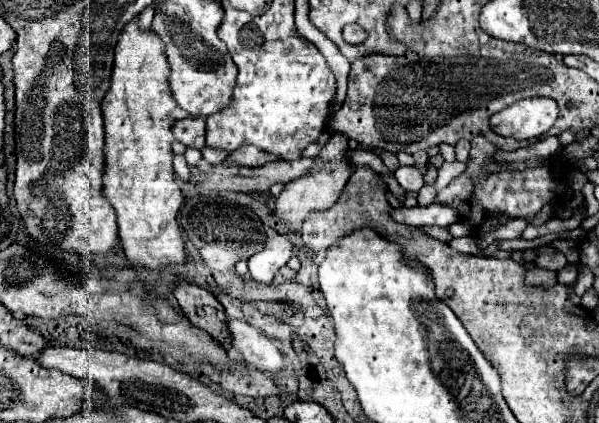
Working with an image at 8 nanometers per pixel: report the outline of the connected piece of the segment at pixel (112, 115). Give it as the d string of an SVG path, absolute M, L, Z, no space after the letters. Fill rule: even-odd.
M133 17L119 35L115 47L115 63L111 75L111 87L103 99L105 117L105 175L103 175L103 195L113 205L119 223L121 249L133 267L145 267L149 271L163 271L169 265L185 265L187 253L179 231L177 213L183 205L183 193L179 189L173 171L173 125L179 119L191 117L185 109L177 107L171 87L169 87L171 67L167 63L163 39L153 29L141 29L139 17Z

